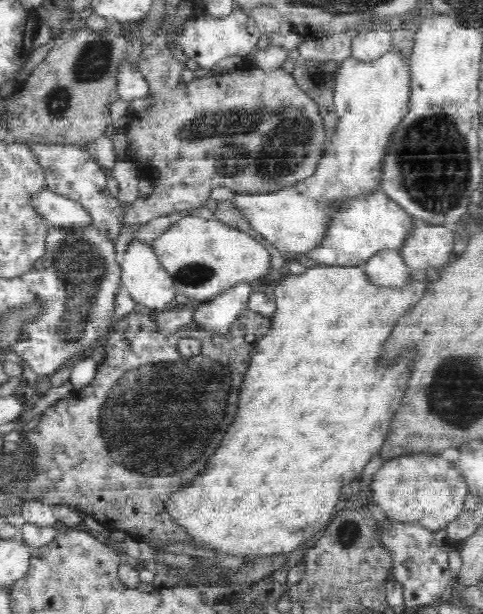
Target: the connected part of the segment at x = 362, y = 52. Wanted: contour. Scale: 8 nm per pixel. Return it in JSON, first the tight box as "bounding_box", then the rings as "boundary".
{"bounding_box":[351,28,393,62],"boundary":[[[372,28],[354,35],[351,56],[362,62],[373,62],[384,56],[392,48],[393,34],[384,28]]]}

